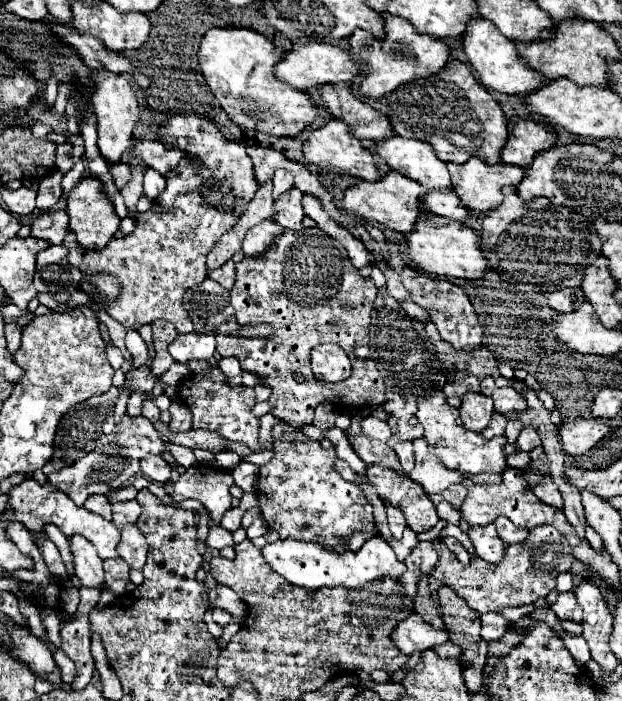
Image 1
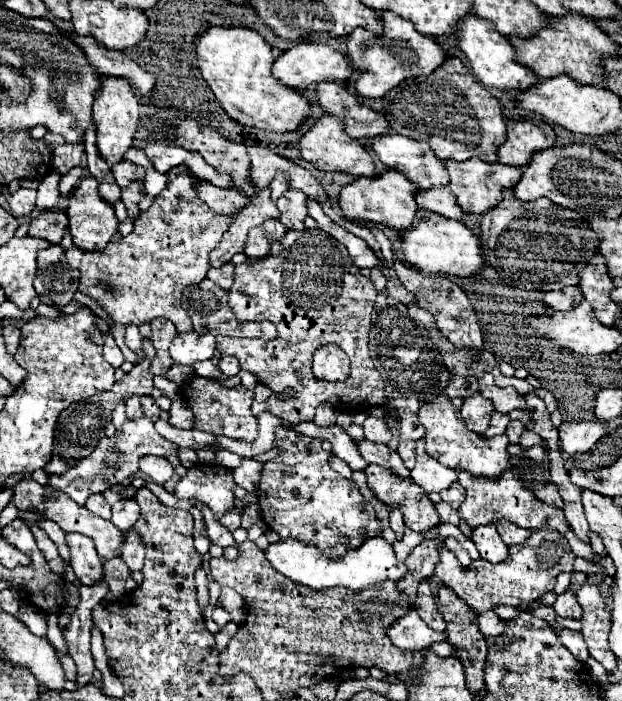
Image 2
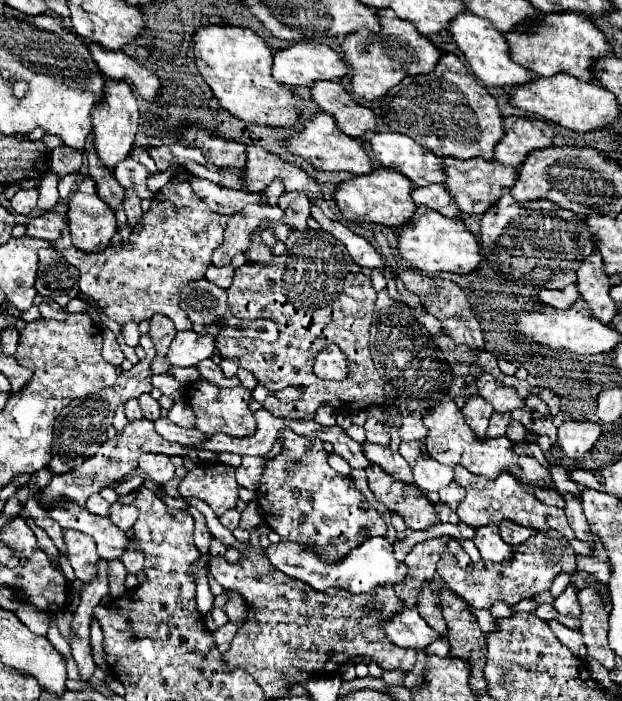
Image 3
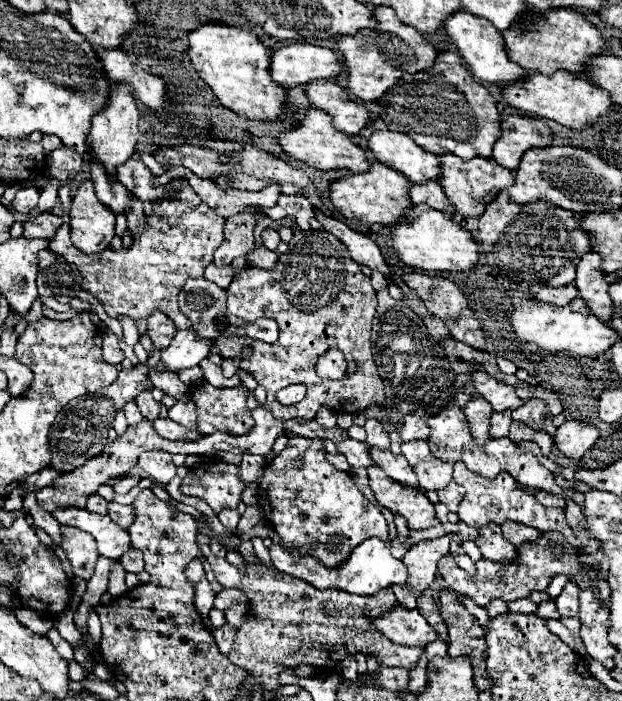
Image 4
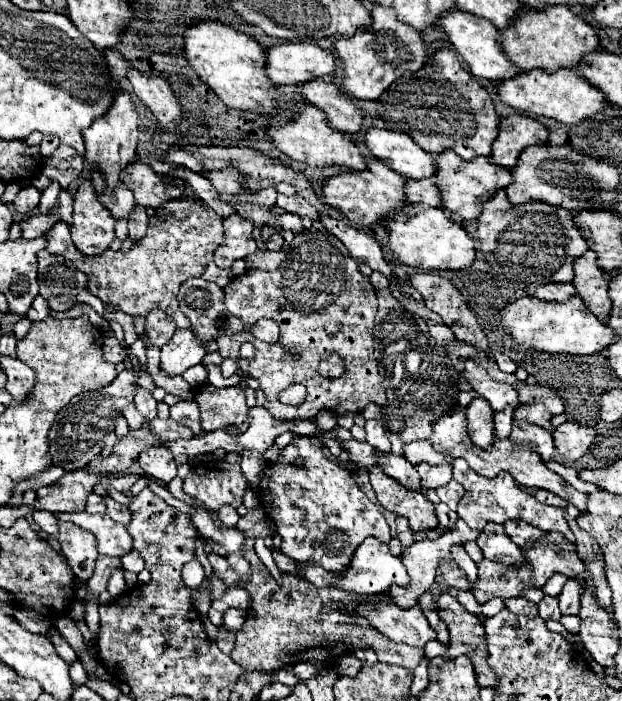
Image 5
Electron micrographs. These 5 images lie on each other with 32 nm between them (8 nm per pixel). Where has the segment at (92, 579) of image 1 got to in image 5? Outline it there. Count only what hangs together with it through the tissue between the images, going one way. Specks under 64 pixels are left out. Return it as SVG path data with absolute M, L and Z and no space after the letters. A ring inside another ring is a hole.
M60 524L60 536L58 542L62 546L62 552L72 566L72 572L78 580L88 580L94 572L94 562L98 558L96 550L96 538L90 532L84 532L82 528L76 528L74 524Z

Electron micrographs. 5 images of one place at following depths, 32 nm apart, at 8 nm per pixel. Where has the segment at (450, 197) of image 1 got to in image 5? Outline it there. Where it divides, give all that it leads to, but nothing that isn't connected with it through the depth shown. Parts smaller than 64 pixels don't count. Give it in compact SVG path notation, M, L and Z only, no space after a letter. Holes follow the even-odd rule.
M408 180L406 182L406 198L412 204L428 204L432 208L442 208L442 194L432 180Z

